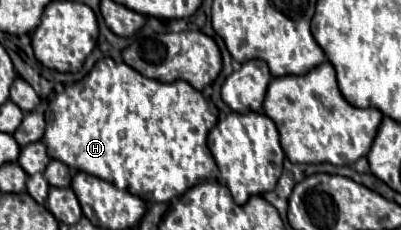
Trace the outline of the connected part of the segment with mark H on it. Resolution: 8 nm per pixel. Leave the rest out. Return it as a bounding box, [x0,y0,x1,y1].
[44,57,218,203]

